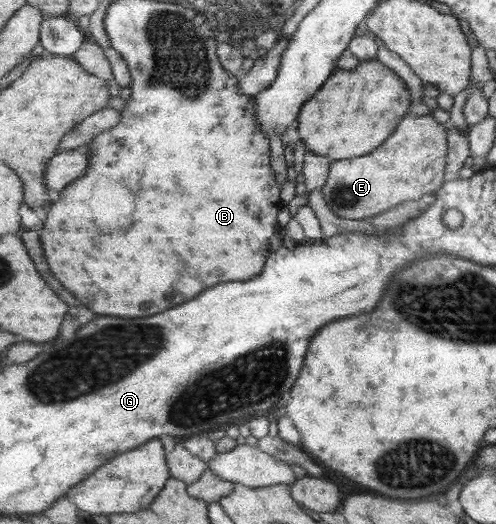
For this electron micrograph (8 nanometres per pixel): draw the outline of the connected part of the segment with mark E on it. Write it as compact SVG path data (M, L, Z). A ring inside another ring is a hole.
M406 114L388 138L378 145L378 150L366 154L362 158L349 158L331 161L325 183L319 188L324 202L329 209L343 220L360 221L367 216L374 217L392 206L398 206L406 200L418 200L423 194L430 194L441 185L444 176L447 142L444 134L444 125L438 124L431 115Z

